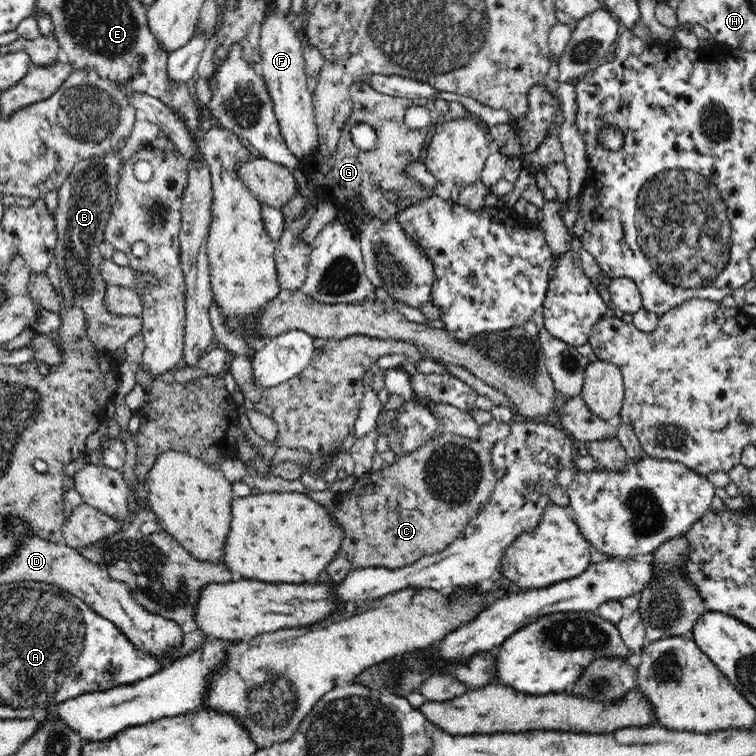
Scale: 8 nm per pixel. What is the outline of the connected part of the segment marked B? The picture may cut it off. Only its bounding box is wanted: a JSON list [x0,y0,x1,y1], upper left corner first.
[53,148,141,355]

